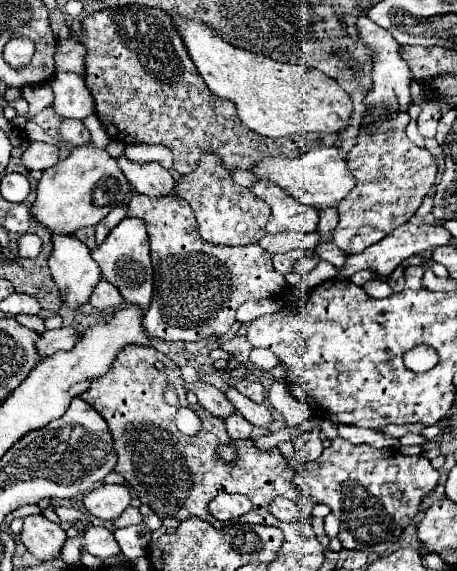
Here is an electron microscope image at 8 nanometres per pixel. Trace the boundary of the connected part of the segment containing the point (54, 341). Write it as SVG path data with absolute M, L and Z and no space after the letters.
M64 326L58 330L46 330L38 340L38 352L46 358L58 350L72 350L80 340L80 332L72 326Z

